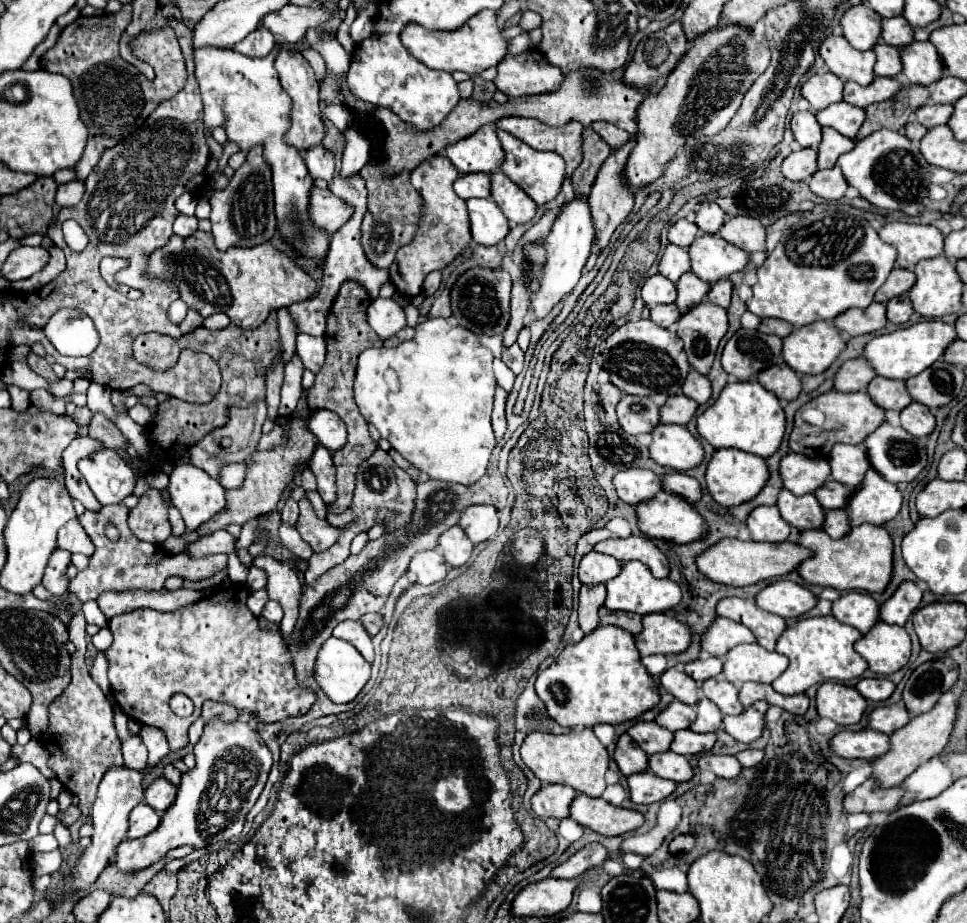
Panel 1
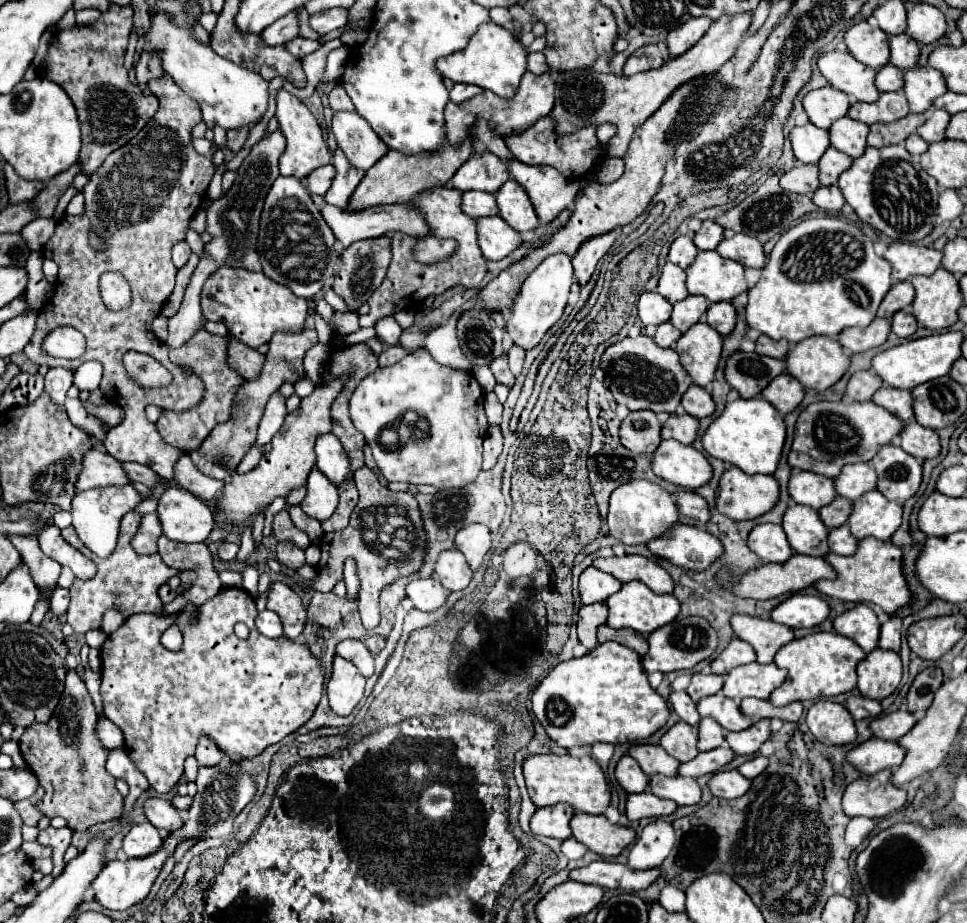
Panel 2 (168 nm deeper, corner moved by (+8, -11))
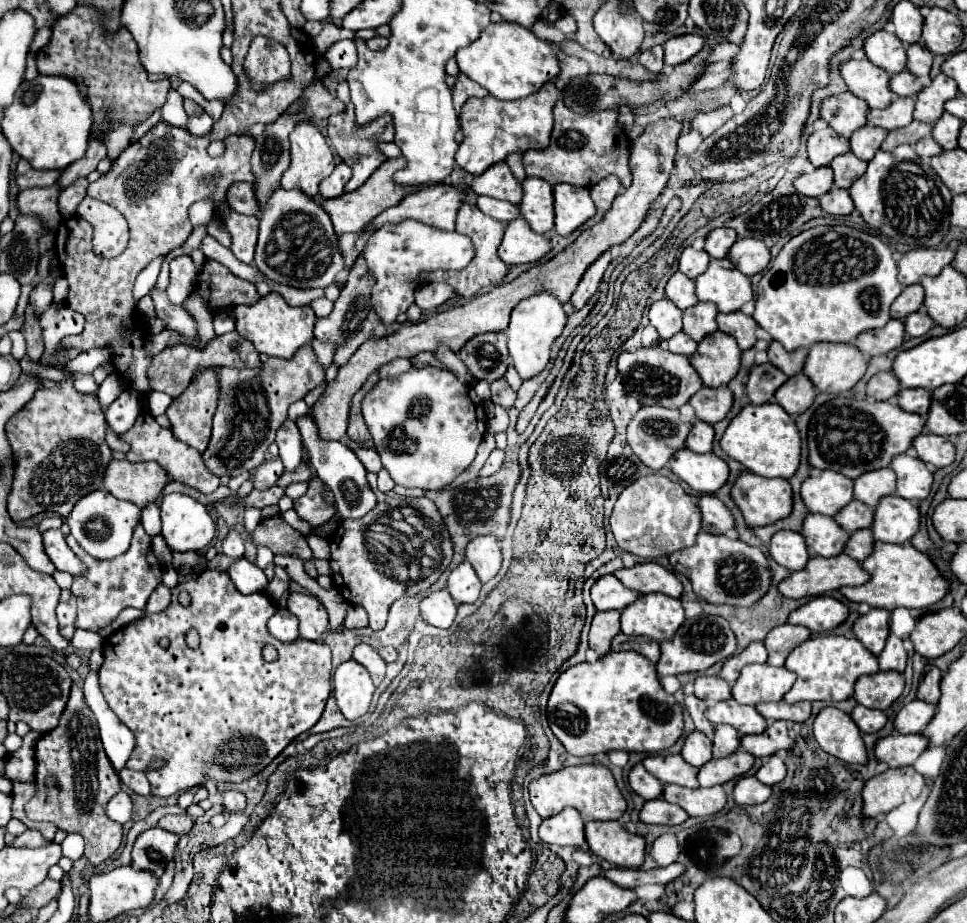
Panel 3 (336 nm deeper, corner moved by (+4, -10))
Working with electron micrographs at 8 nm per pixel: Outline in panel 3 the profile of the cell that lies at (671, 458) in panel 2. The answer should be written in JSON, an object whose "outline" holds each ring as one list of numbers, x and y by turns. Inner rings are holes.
{"outline":[[676,450,670,458,670,470,700,494,714,494,728,480,728,464,714,454,696,454]]}

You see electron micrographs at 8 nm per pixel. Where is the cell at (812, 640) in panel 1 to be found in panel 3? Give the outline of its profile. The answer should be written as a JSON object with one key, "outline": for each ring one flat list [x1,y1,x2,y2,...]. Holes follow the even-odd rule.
{"outline":[[816,636,808,638,800,646,796,646,784,664,790,672,798,678,790,692,784,696,788,704,802,702,802,700,826,700,826,702,840,702,854,694,854,682,862,674,878,672,878,658,870,654,860,640,846,638,846,636]]}

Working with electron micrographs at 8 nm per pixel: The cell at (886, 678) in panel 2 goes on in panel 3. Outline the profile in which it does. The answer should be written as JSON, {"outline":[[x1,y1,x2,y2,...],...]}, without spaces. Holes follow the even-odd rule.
{"outline":[[880,670,856,680,854,698,866,708,886,710,904,692,904,676,896,670]]}

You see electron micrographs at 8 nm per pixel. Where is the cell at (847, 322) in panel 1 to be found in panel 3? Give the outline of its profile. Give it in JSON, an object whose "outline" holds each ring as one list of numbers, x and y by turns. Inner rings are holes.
{"outline":[[890,320,886,326,878,330,866,330,858,334,858,338,852,344,868,358,886,354,898,348,902,342,904,342,904,324,900,320]]}

